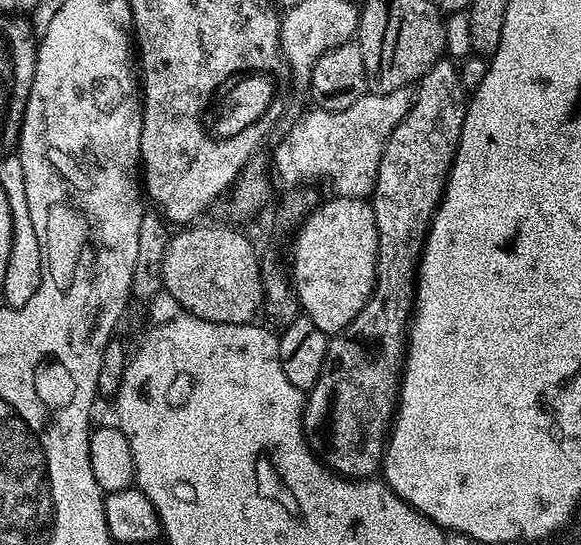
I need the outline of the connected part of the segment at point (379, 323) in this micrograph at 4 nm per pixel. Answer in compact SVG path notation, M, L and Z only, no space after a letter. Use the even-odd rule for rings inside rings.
M438 61L419 80L413 104L391 133L379 161L379 173L371 196L377 226L377 276L371 297L361 312L344 331L329 340L327 357L319 373L319 381L307 393L305 401L305 441L313 454L339 475L350 479L367 479L382 470L387 440L391 434L395 412L399 406L401 374L407 350L407 328L411 322L417 290L417 268L425 238L433 224L433 214L445 194L445 181L453 168L453 158L463 133L467 110L467 89L461 83L461 72L453 61Z

